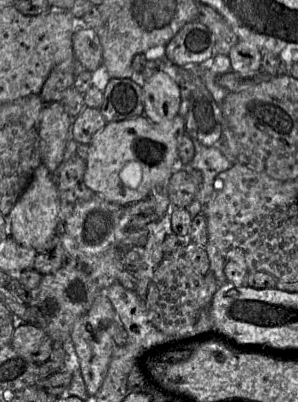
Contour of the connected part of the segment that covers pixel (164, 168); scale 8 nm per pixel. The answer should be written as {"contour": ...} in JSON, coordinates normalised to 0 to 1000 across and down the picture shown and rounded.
{"contour":[[[483,286],[393,303],[362,303],[342,323],[312,336],[295,358],[282,455],[322,485],[406,512],[473,500],[500,488],[520,460],[564,458],[594,418],[597,353],[617,331],[624,331],[621,296],[604,286],[547,308],[520,308]]]}

